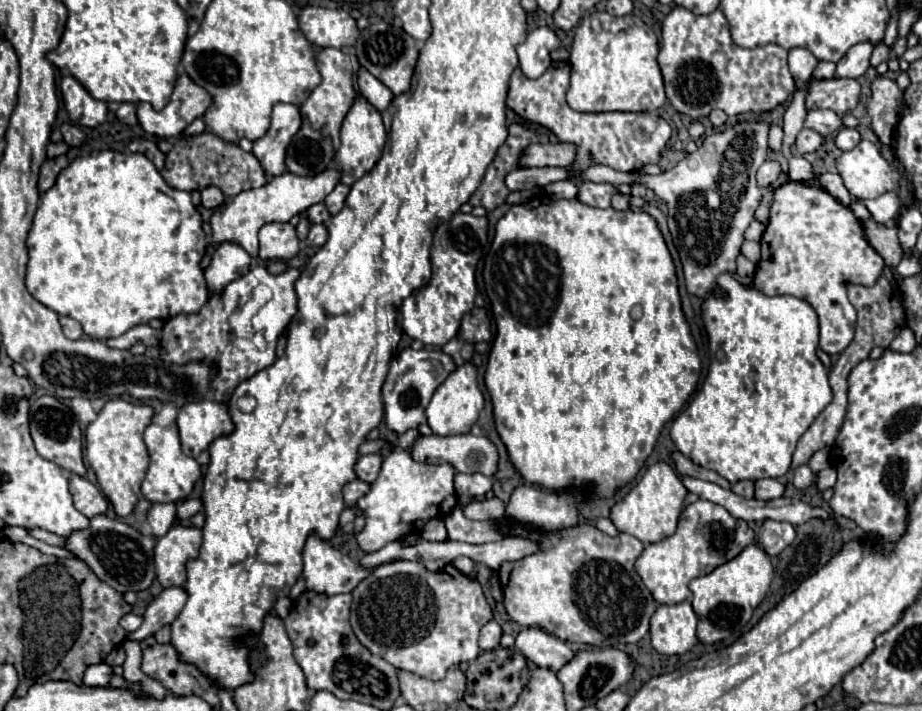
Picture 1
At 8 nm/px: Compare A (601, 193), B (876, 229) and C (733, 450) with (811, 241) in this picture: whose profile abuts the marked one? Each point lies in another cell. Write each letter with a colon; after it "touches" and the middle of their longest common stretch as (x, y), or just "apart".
A: apart
B: touches (872, 245)
C: touches (796, 297)

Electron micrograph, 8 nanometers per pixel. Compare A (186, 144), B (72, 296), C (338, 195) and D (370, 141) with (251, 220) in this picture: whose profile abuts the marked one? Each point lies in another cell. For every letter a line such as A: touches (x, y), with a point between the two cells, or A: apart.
A: touches (247, 189)
B: touches (204, 254)
C: touches (331, 191)
D: touches (339, 170)

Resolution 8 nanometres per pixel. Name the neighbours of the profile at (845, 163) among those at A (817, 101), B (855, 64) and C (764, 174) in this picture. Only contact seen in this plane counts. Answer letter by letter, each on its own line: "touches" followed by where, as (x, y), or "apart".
A: apart
B: apart
C: apart

